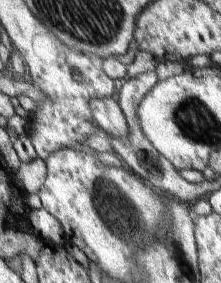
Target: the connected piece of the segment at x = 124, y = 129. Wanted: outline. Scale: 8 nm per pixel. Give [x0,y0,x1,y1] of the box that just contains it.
[91,97,131,139]

